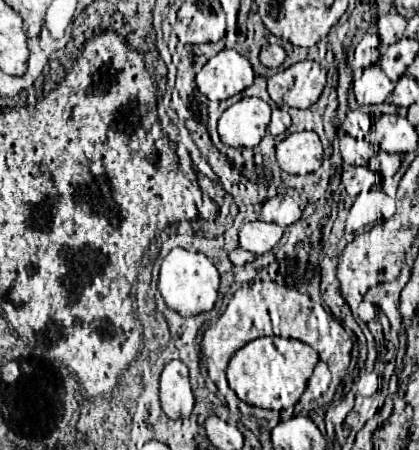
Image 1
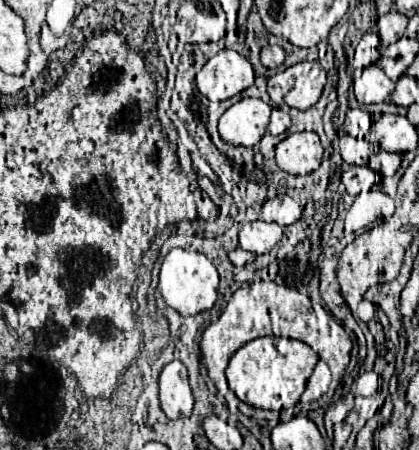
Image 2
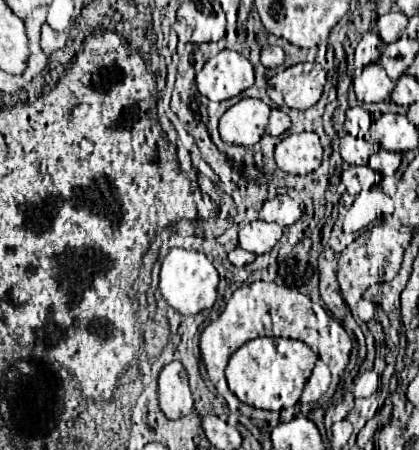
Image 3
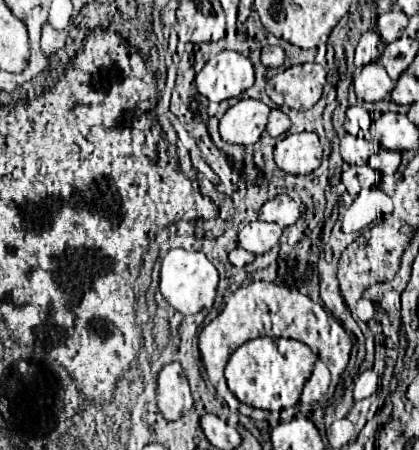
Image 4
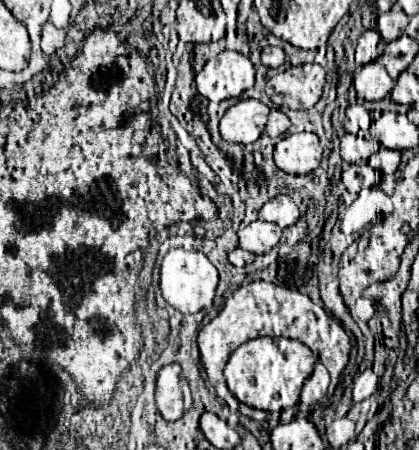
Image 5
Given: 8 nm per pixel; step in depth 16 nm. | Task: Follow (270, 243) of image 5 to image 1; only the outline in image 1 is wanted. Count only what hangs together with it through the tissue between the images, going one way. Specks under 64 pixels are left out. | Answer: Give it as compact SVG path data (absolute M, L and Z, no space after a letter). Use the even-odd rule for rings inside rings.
M262 220L246 222L240 230L240 248L252 254L270 252L282 238L282 228L278 224L268 224Z

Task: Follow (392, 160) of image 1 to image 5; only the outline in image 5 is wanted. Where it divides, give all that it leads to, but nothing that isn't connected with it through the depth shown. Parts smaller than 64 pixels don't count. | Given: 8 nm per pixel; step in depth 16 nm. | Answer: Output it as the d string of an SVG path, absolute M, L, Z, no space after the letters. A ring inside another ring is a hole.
M380 148L378 152L371 155L368 164L377 171L375 185L383 191L380 185L382 177L396 174L396 168L400 164L400 152L390 148Z

